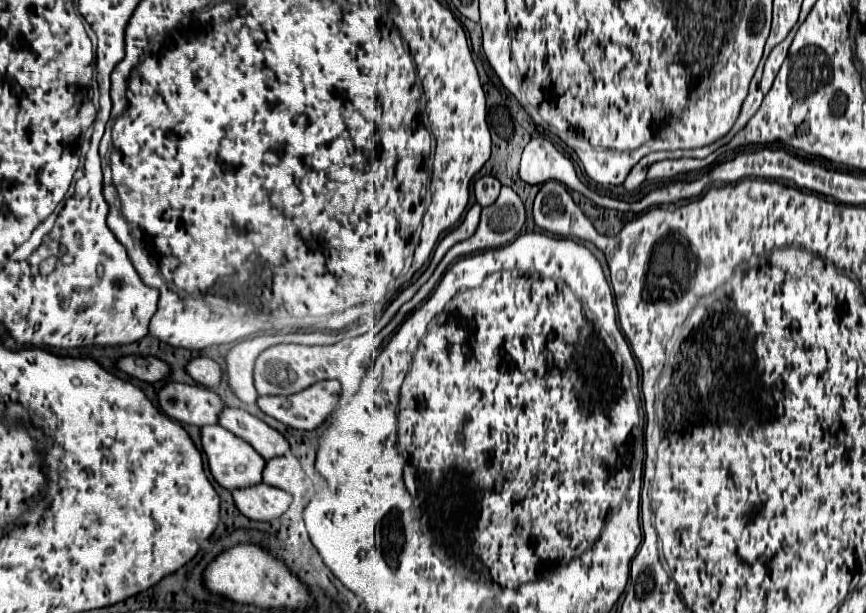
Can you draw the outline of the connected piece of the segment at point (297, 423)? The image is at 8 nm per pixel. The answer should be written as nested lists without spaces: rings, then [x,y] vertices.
[[[319,381],[317,385],[311,385],[309,389],[289,397],[263,395],[257,399],[257,405],[263,413],[275,417],[287,427],[311,431],[317,429],[335,409],[339,393],[339,381]]]

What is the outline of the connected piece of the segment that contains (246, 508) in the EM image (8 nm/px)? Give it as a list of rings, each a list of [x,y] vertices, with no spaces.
[[[257,483],[245,489],[237,489],[233,491],[233,499],[237,509],[255,521],[271,521],[277,519],[279,515],[283,515],[293,497],[277,487],[265,485],[265,483]]]

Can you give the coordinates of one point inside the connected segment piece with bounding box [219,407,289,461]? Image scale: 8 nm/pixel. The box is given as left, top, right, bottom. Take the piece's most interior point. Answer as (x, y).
(265, 440)

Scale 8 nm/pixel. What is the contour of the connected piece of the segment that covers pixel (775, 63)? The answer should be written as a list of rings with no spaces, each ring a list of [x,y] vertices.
[[[793,29],[793,31],[789,33],[789,37],[787,37],[785,41],[781,41],[781,43],[771,51],[771,55],[767,57],[765,69],[763,69],[763,79],[761,79],[761,91],[763,91],[763,93],[767,93],[767,91],[771,89],[773,79],[775,79],[775,75],[777,75],[783,59],[787,57],[787,49],[789,49],[789,45],[791,45],[791,41],[793,41],[795,31],[797,31],[797,29]]]

